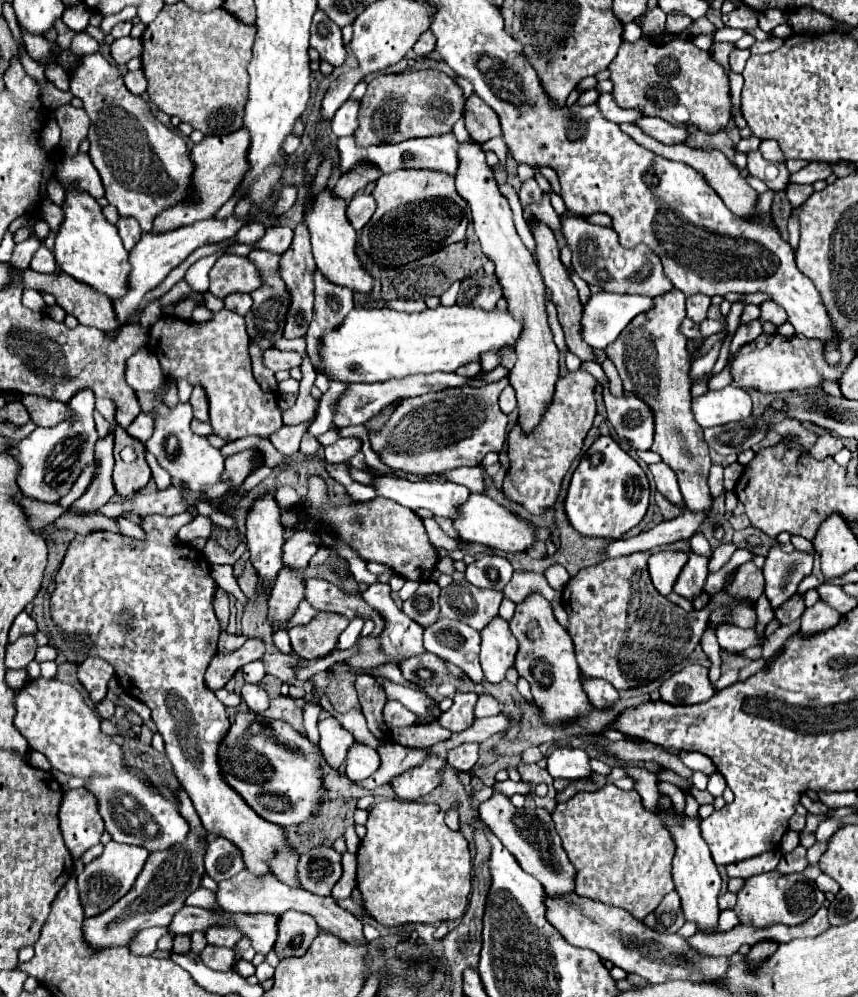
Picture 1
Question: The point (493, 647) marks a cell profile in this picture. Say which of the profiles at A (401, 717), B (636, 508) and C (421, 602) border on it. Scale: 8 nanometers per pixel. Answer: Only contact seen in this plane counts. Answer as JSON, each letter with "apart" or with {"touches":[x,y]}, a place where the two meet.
{"A":"apart","B":"apart","C":"apart"}

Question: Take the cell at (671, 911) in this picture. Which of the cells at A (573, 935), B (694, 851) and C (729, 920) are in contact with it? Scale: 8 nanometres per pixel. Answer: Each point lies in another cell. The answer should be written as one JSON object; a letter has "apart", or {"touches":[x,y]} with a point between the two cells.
{"A":{"touches":[657,931]},"B":{"touches":[680,905]},"C":"apart"}

